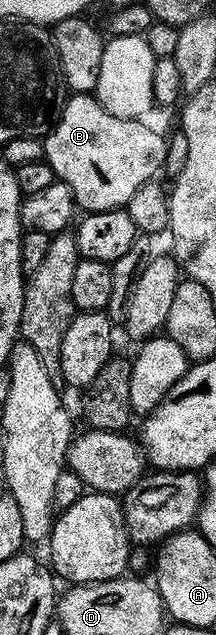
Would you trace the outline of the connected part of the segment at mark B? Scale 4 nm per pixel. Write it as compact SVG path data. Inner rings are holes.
M75 94L71 95L64 104L63 109L57 115L56 122L53 123L53 127L51 132L48 135L45 135L43 139L43 159L49 165L49 167L53 170L55 177L64 182L71 189L75 201L77 203L82 204L82 201L86 198L86 182L91 182L90 186L93 190L92 198L96 202L95 205L104 207L105 209L119 209L125 207L130 200L130 196L134 194L142 186L144 182L151 181L155 176L156 172L159 173L161 166L163 165L164 156L165 156L165 148L167 146L167 139L165 135L160 134L158 131L154 130L152 127L148 126L147 121L141 119L134 118L122 118L112 116L110 113L106 112L103 108L101 108L101 104L93 95L89 94Z

